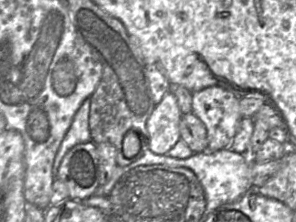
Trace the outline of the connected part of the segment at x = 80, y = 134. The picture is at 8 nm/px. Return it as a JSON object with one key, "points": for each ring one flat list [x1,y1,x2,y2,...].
{"points":[[90,98,85,99,78,111,74,115,72,123,62,140,60,147,54,158,52,171,56,176,58,168,65,154,75,145,91,142,91,135,89,129,89,114,90,114]]}

